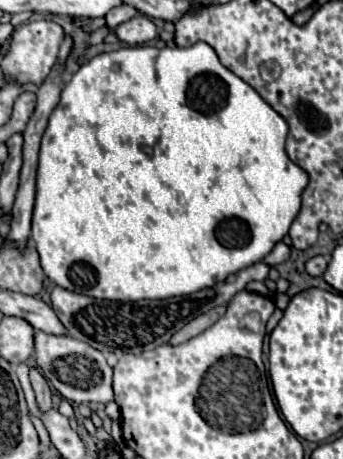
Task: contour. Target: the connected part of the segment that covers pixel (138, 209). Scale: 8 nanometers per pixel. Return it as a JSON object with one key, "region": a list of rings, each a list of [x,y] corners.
{"region":[[[195,43],[187,49],[123,47],[93,57],[79,67],[69,83],[65,83],[61,101],[51,113],[41,141],[31,239],[37,247],[43,273],[55,285],[73,293],[109,301],[139,301],[191,295],[261,261],[273,245],[287,235],[299,213],[301,193],[307,187],[305,171],[301,171],[301,167],[297,167],[285,153],[287,131],[287,121],[251,85],[223,67],[215,49],[207,43]]]}

